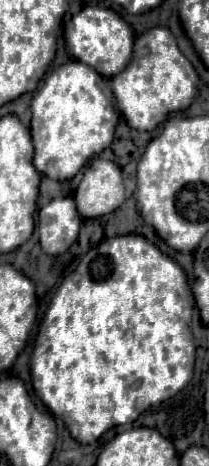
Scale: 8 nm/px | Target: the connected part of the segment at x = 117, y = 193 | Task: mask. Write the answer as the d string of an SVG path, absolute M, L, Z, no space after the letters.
M91 160L75 192L79 214L83 218L97 218L113 212L123 202L125 186L121 180L121 168L111 160Z

